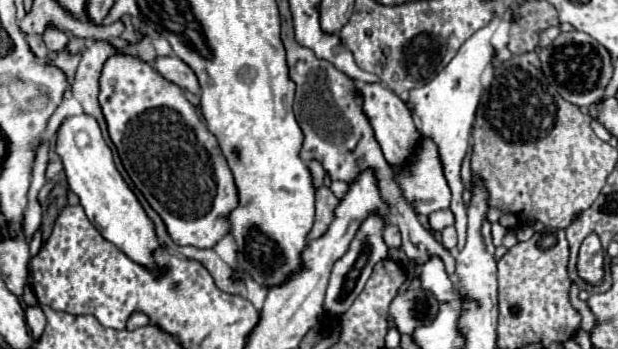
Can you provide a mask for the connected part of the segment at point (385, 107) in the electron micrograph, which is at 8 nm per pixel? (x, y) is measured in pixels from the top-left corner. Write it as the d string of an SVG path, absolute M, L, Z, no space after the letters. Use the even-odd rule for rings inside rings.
M363 83L357 89L359 97L363 99L363 113L367 115L375 137L383 149L383 155L387 159L387 163L393 169L401 169L403 163L413 155L415 145L419 141L419 131L415 129L415 123L411 119L411 111L407 109L407 105L387 87L383 87L381 83Z

